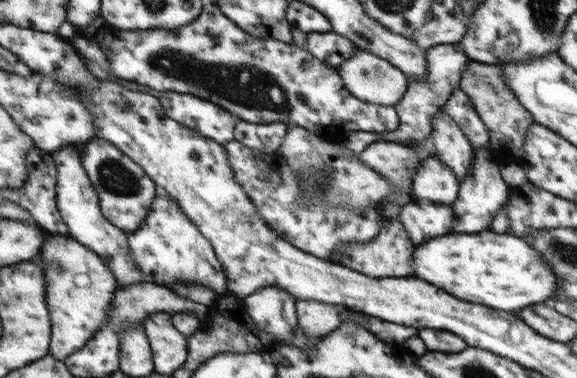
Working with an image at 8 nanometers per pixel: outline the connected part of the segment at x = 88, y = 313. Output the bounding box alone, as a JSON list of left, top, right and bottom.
[39,235,119,360]

